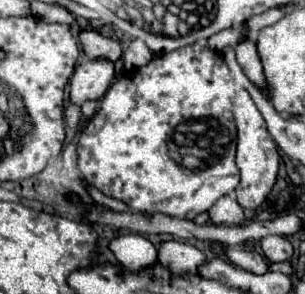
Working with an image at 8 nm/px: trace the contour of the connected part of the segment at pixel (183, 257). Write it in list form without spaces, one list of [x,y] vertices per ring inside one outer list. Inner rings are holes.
[[[164,240],[158,246],[158,262],[178,276],[198,272],[198,266],[202,266],[204,260],[206,260],[204,252],[200,252],[196,246],[188,242]]]

